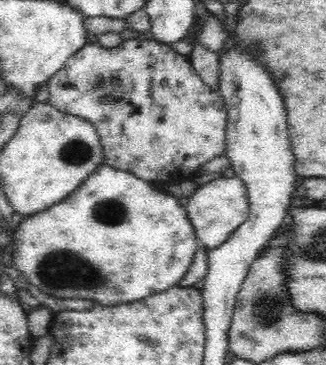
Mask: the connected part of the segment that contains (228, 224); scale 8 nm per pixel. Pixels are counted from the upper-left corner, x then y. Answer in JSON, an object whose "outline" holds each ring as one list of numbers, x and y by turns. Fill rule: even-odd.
{"outline":[[221,176,199,187,188,197,187,216,195,229,198,244,214,249,223,244,235,229,247,220,250,211,247,189,244,182,237,176,231,178]]}

